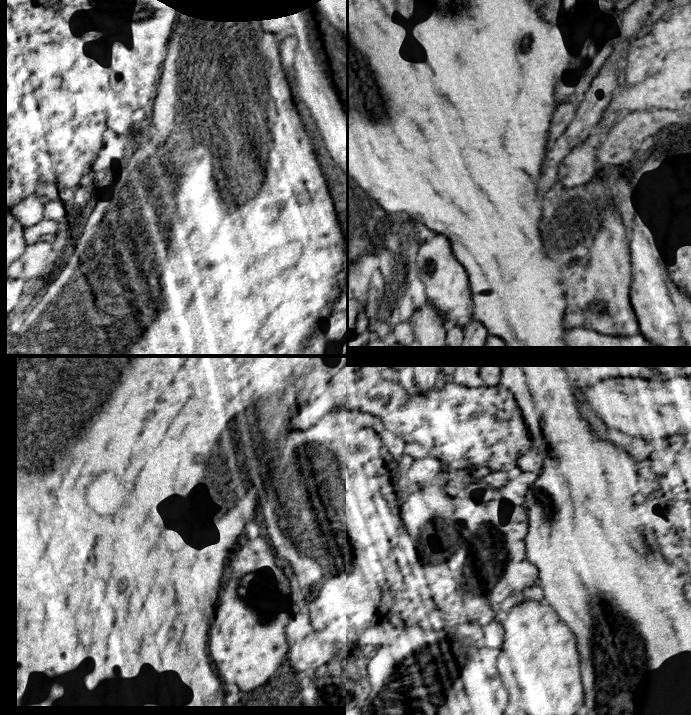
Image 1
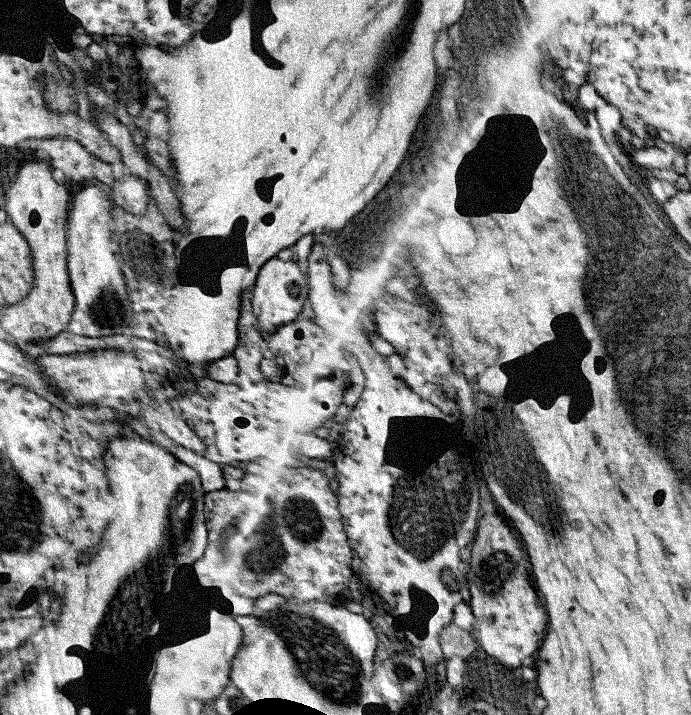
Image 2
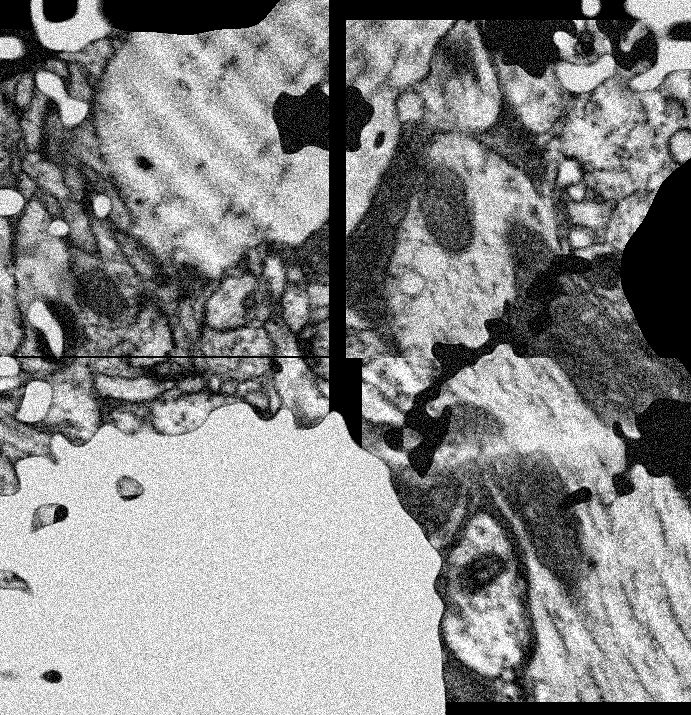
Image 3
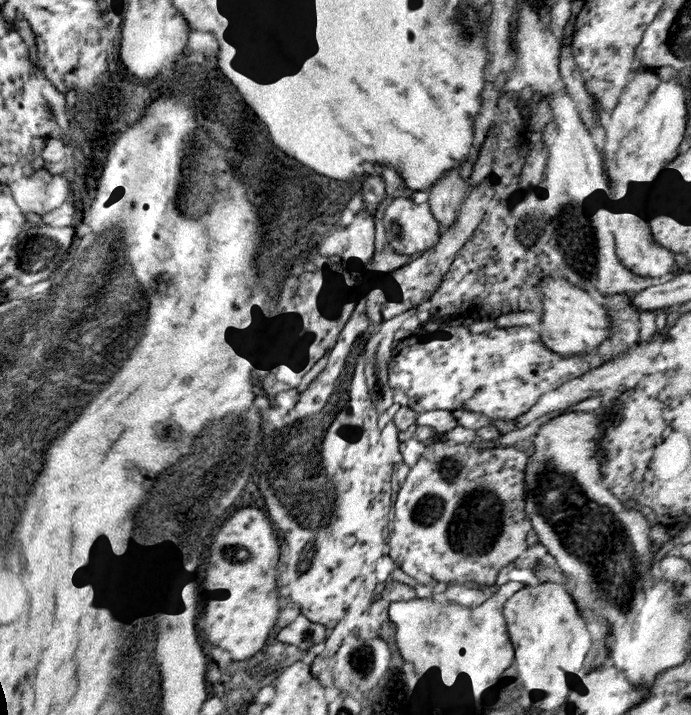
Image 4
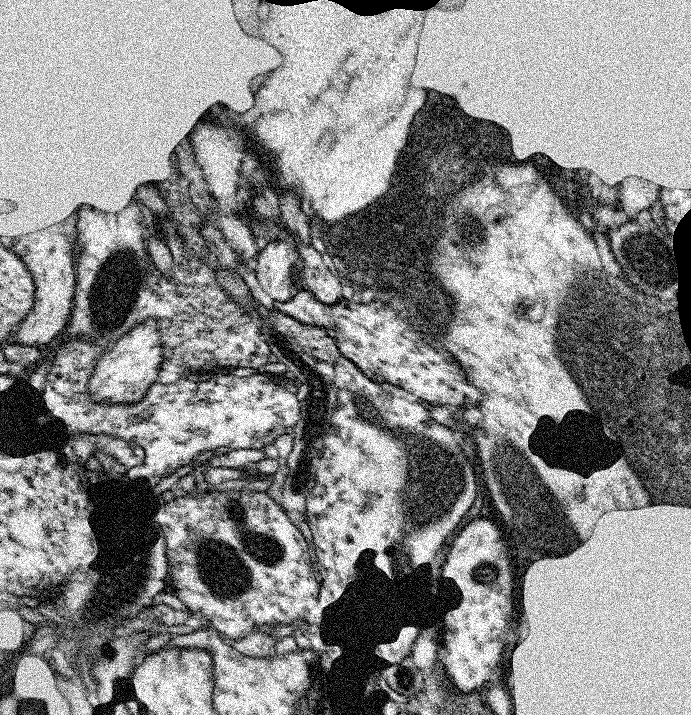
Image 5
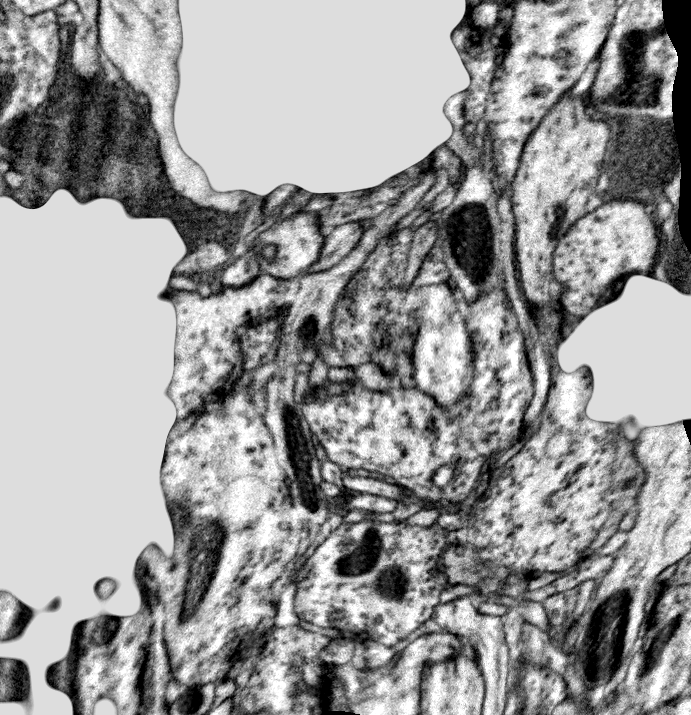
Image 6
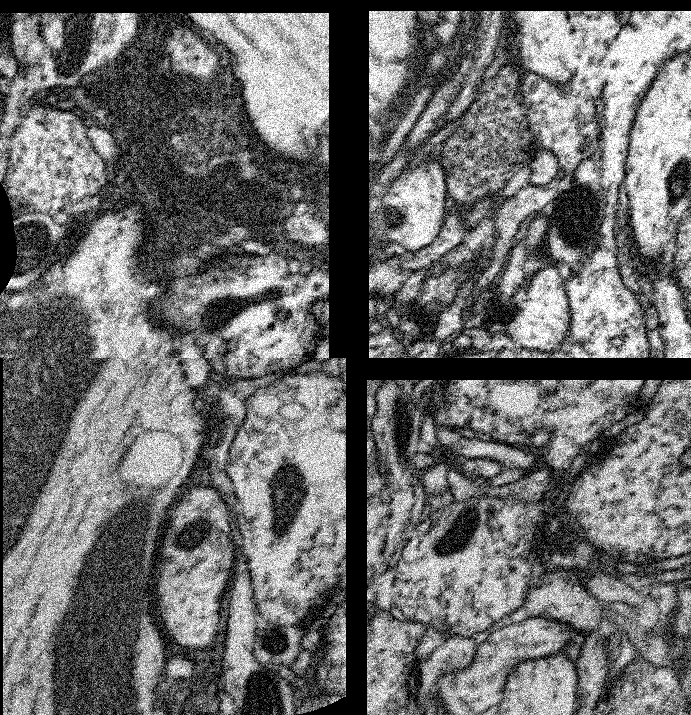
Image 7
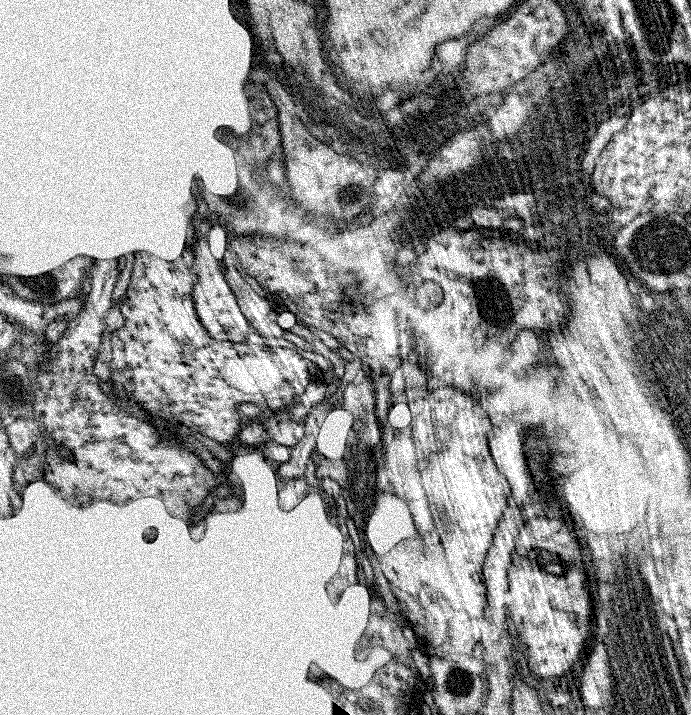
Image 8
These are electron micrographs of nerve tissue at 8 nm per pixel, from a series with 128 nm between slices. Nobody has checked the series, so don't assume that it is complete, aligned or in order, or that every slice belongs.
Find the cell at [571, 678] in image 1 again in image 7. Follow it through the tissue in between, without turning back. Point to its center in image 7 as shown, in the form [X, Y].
[539, 699]

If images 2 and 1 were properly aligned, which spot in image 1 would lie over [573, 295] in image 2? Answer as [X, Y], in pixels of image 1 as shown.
[164, 327]

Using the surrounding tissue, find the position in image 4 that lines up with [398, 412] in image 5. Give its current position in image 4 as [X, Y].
[311, 403]

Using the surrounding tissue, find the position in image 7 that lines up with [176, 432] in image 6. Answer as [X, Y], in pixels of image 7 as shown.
[271, 377]

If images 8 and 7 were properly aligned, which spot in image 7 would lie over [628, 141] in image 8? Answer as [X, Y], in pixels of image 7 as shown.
[77, 156]

